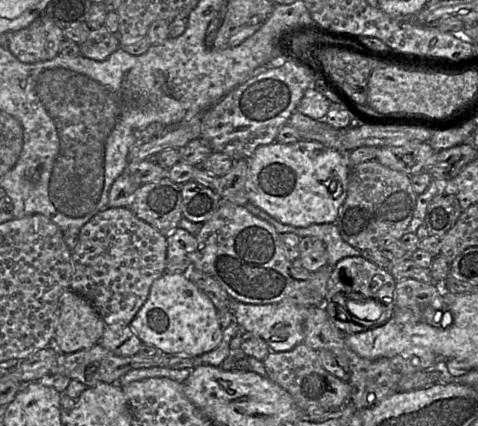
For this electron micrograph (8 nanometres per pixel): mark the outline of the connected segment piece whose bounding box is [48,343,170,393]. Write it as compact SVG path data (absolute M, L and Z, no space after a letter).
M97 343L89 349L79 350L73 353L60 353L58 362L53 368L52 374L48 377L48 380L60 393L64 393L71 379L79 380L87 387L94 386L98 382L118 383L120 377L130 370L153 366L167 366L168 356L170 355L166 355L163 352L158 352L156 355L150 357L140 354L118 356L103 347L100 343Z

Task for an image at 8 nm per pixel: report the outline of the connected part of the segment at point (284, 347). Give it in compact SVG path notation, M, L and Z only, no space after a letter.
M232 299L230 309L241 330L258 335L266 341L270 351L286 352L292 350L304 340L304 320L307 316L306 307L291 301L277 304L255 305L246 304Z

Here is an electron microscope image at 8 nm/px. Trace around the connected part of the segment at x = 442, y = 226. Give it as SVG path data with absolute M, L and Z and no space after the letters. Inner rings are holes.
M443 193L435 196L429 204L424 224L430 235L441 239L455 225L462 212L458 198Z

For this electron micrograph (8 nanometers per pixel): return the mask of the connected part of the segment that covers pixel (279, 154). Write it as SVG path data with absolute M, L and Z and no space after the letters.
M313 140L259 146L248 160L248 201L284 225L306 228L312 224L335 224L348 194L350 166L346 154Z

